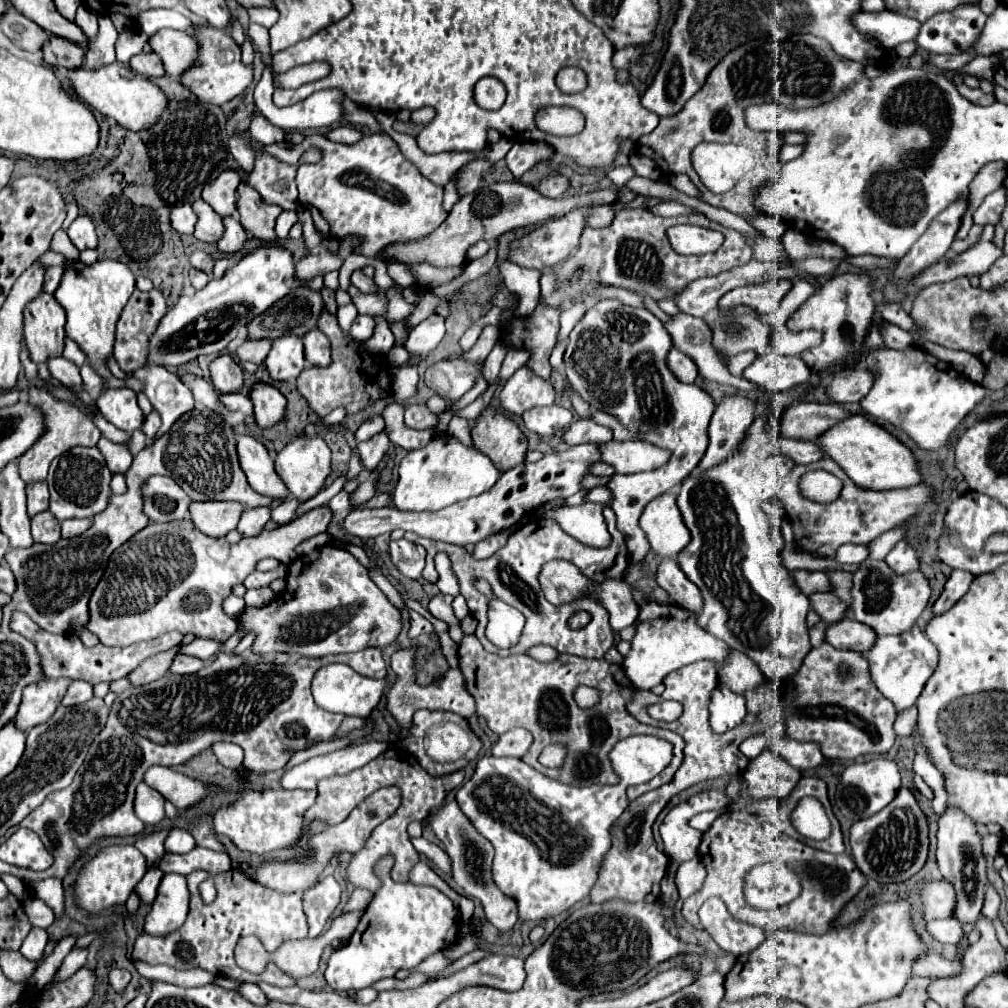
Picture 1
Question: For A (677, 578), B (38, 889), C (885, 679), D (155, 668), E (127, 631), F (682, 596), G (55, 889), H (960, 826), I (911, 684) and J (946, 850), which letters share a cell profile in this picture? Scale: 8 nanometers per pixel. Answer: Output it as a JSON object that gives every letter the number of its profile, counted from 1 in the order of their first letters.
{"A":1,"B":2,"C":3,"D":4,"E":5,"F":1,"G":2,"H":6,"I":3,"J":6}

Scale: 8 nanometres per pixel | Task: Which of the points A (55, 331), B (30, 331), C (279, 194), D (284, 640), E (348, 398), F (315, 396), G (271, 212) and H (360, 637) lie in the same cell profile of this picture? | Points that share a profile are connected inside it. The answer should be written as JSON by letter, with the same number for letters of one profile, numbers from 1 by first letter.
{"A":1,"B":1,"C":2,"D":3,"E":4,"F":4,"G":5,"H":3}

